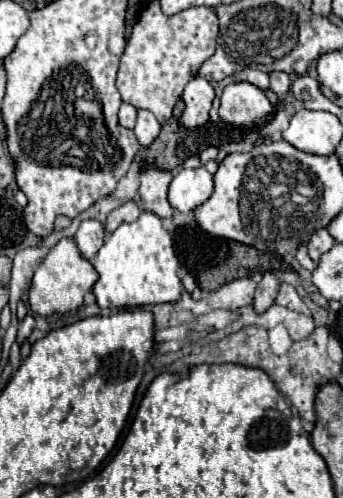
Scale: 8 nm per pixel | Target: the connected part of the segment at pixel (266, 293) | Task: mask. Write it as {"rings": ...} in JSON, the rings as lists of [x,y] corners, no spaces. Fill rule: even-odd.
{"rings":[[[264,272],[262,280],[256,286],[256,296],[254,296],[254,308],[256,308],[256,312],[264,312],[266,308],[270,308],[274,304],[278,288],[280,288],[278,278],[272,272]]]}

